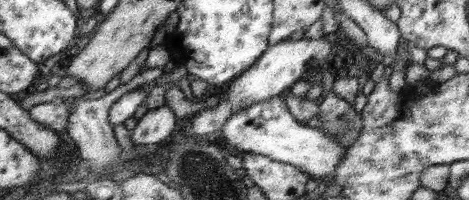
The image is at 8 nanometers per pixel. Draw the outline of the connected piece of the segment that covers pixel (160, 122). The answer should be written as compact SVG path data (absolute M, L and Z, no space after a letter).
M167 105L142 110L131 132L134 145L158 144L176 131L178 117Z

